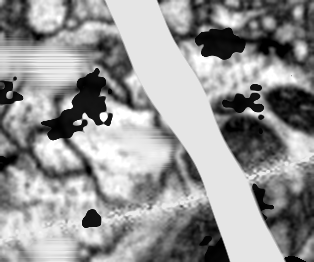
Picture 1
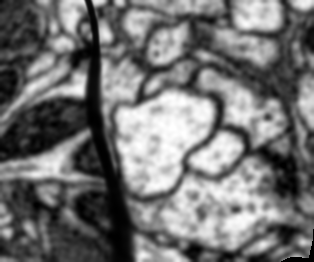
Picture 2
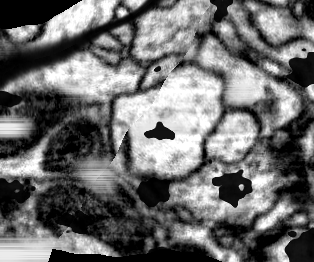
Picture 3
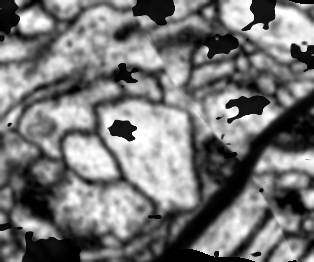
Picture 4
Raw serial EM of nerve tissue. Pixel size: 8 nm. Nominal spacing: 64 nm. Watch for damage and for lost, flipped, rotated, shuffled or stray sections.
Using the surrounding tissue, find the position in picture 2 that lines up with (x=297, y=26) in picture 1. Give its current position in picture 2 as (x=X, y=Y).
(x=59, y=36)

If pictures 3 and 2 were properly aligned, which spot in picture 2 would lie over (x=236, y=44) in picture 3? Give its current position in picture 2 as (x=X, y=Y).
(x=225, y=77)

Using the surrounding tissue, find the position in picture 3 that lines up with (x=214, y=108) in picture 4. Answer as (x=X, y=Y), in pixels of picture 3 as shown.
(x=98, y=76)

